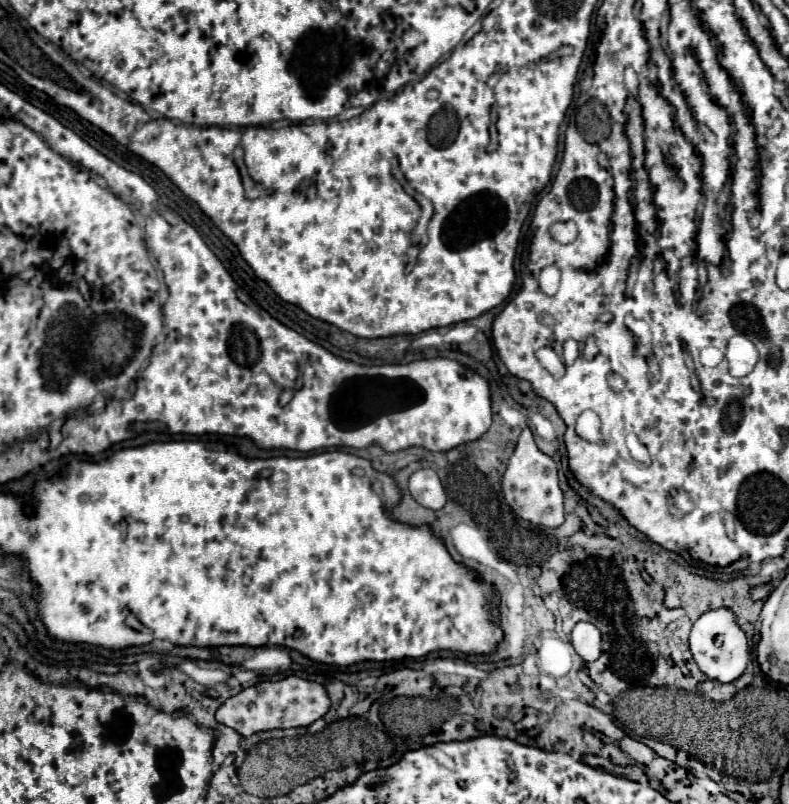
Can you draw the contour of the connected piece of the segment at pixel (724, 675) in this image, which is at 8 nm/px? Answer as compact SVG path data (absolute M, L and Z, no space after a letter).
M713 609L713 611L703 613L691 629L689 645L691 645L691 653L693 653L693 659L699 665L699 669L709 679L715 679L715 681L721 681L721 683L735 681L743 673L745 665L749 663L747 637L737 627L735 617L729 609Z

